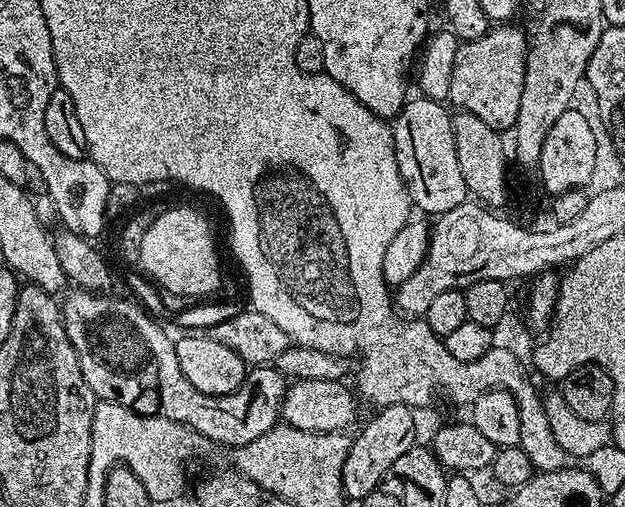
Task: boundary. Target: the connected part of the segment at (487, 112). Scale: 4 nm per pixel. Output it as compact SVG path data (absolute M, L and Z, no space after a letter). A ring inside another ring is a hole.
M501 22L490 27L483 38L461 42L451 73L448 103L453 103L454 109L475 114L475 118L498 130L512 129L515 118L519 118L519 97L523 94L527 36L515 25Z

